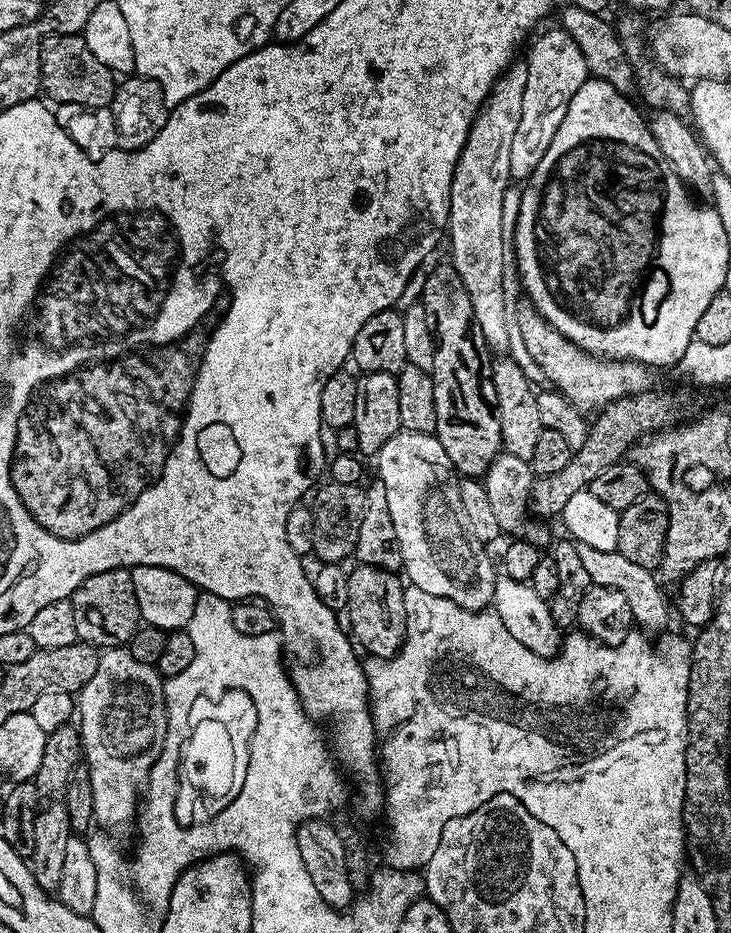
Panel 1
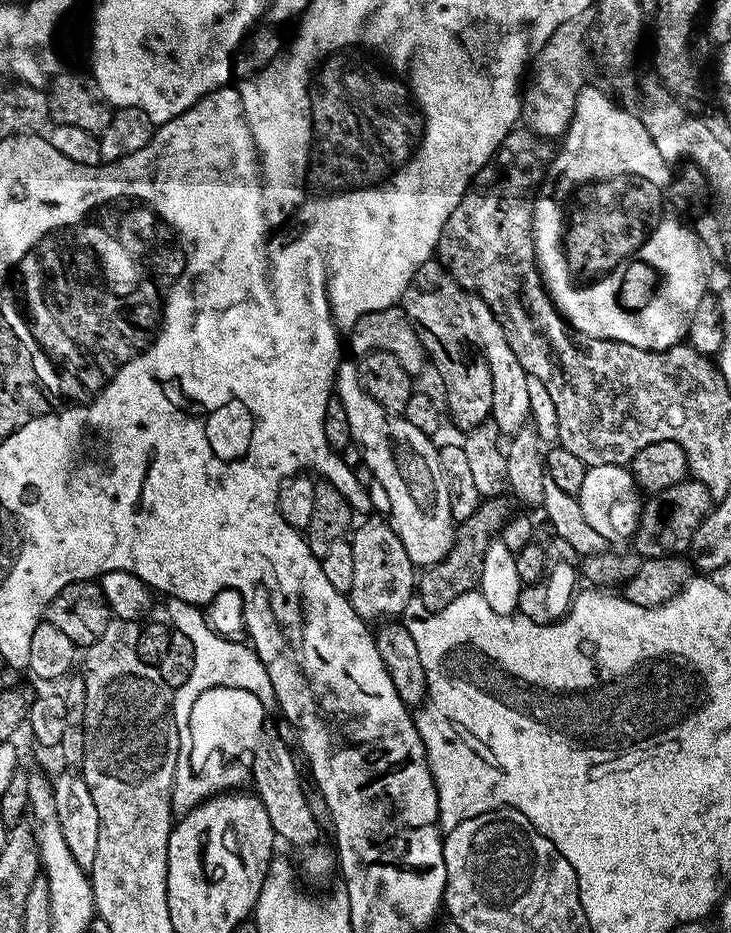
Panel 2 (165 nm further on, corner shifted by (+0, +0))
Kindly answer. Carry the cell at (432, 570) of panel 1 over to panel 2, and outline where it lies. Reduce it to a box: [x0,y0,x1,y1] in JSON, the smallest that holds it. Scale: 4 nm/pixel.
[334,362,457,566]

